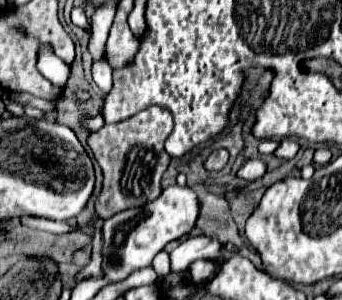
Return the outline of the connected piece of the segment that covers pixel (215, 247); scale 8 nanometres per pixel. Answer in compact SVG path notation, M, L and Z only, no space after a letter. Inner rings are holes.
M190 236L176 250L170 252L170 270L172 272L184 272L190 262L194 260L210 260L216 266L222 266L226 262L222 254L222 244L216 236Z

